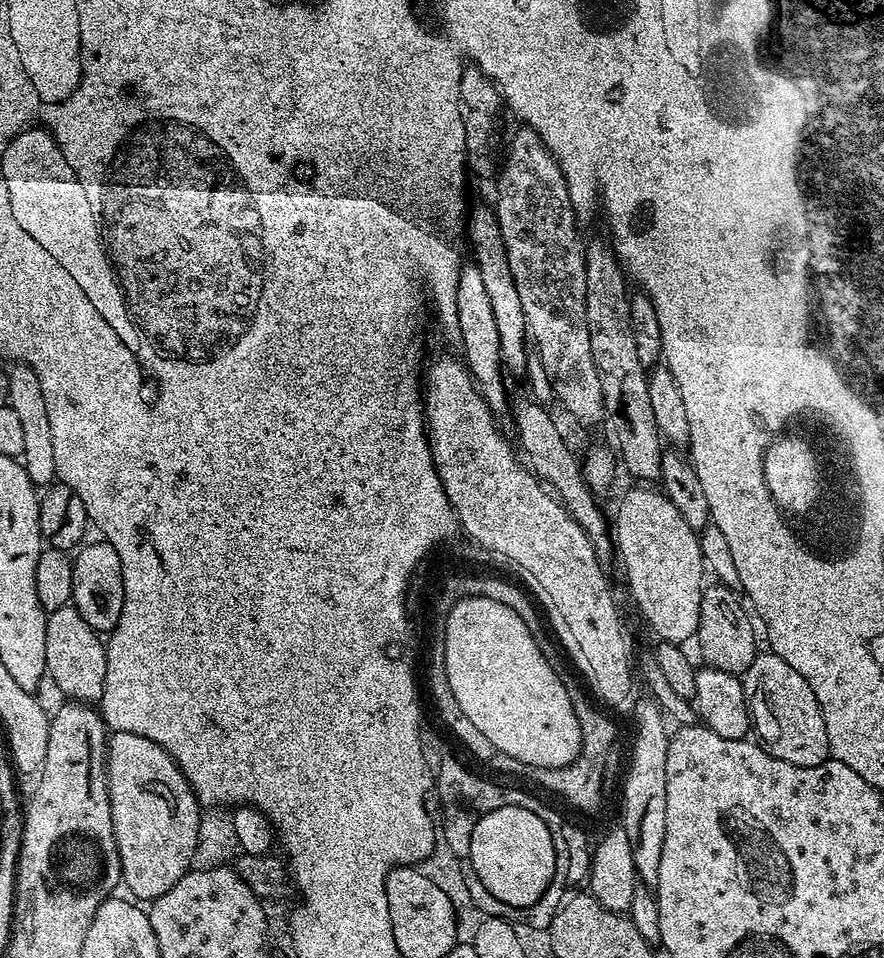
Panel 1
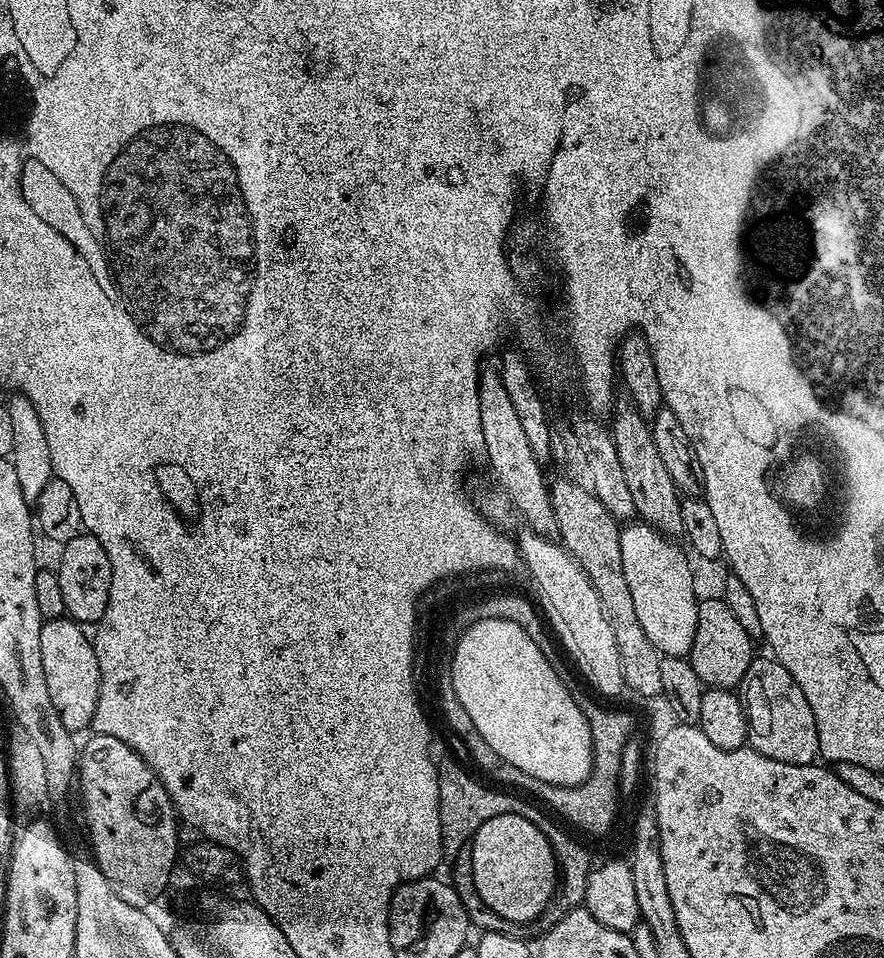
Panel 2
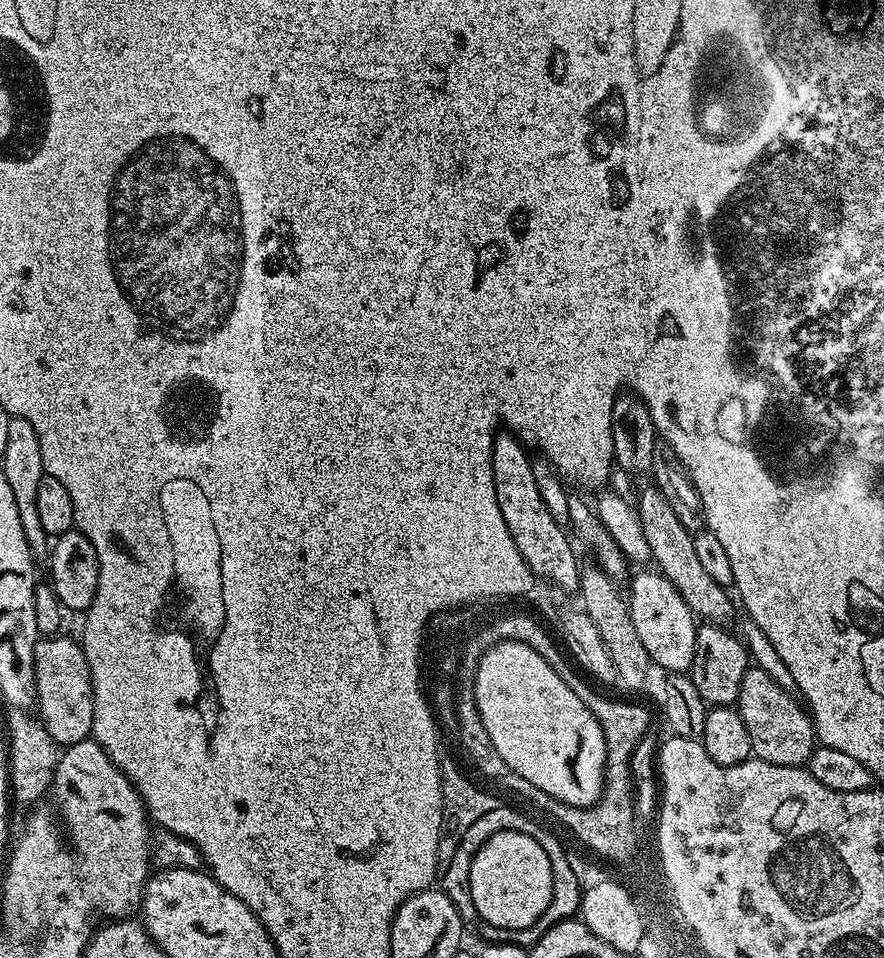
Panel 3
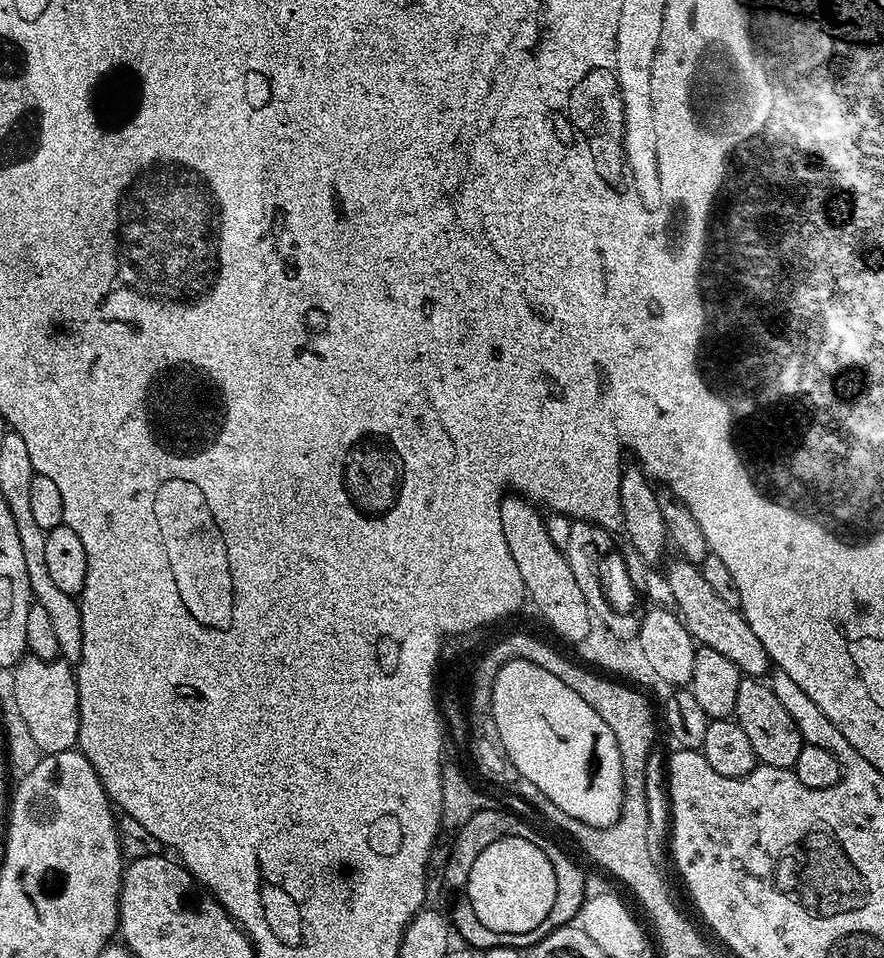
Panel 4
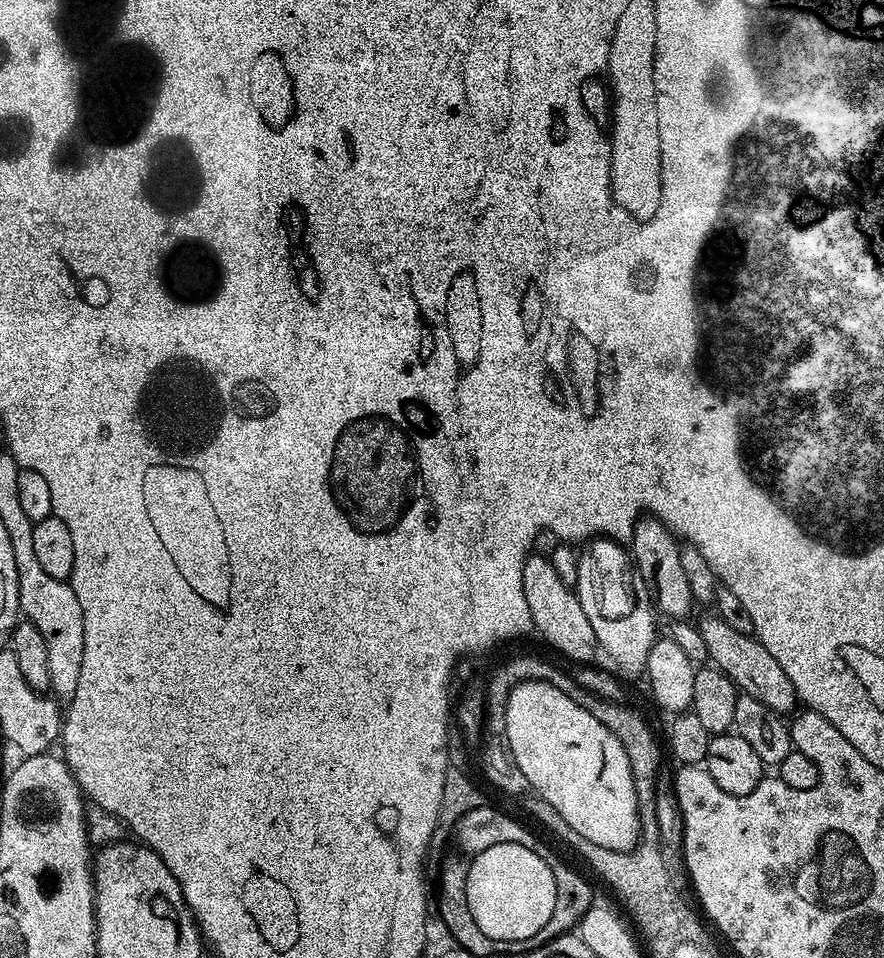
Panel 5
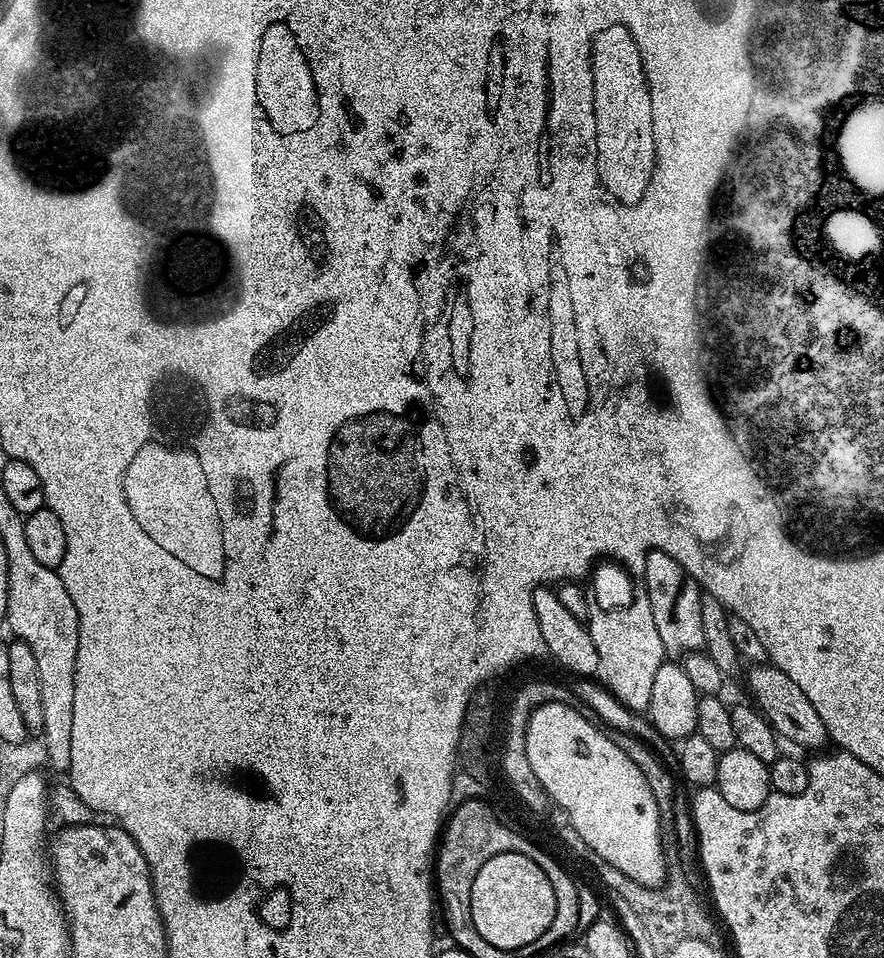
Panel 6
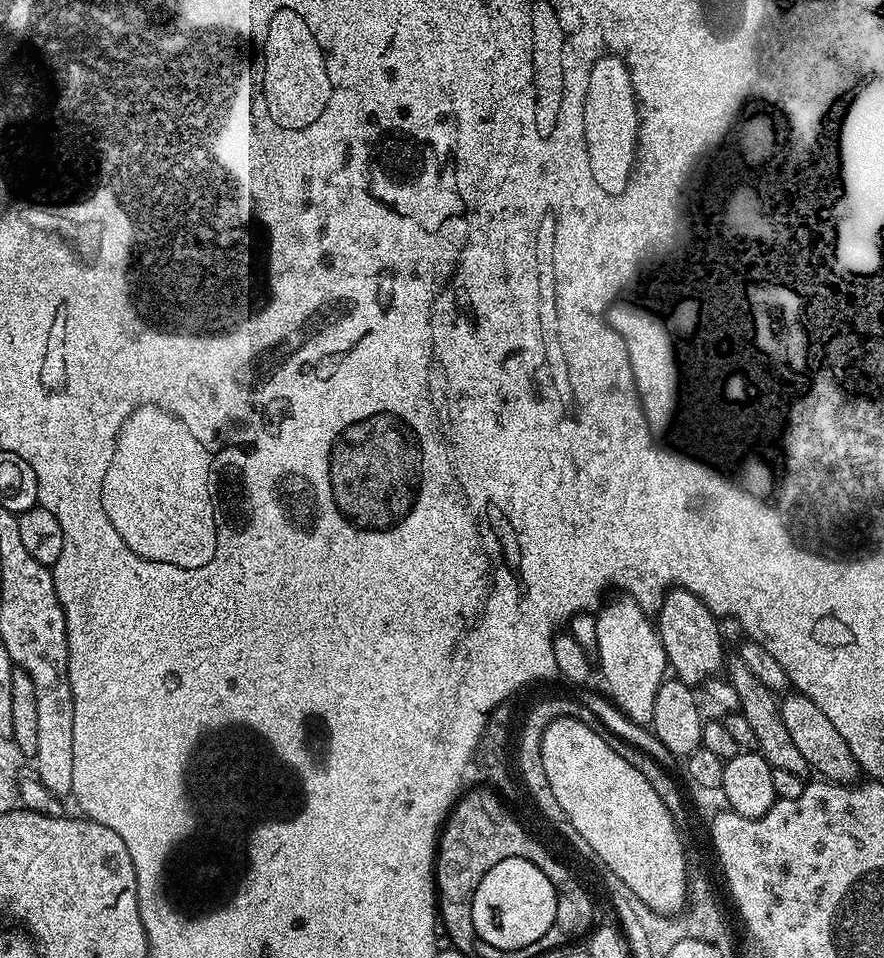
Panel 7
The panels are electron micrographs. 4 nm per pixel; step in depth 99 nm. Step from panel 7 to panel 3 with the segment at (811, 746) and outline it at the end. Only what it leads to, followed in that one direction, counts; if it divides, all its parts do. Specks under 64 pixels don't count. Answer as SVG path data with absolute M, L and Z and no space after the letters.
M648 482L636 498L634 497L634 505L640 515L642 531L647 545L650 546L655 567L667 577L678 590L678 594L682 594L682 600L686 602L686 606L690 606L693 616L718 625L728 622L724 620L732 616L733 597L725 585L714 582L714 578L710 578L709 572L702 567L698 553L694 551L693 533L688 532L686 526L682 526L682 521L678 519L678 514L674 514L670 502L666 502L662 490L656 488L655 483Z

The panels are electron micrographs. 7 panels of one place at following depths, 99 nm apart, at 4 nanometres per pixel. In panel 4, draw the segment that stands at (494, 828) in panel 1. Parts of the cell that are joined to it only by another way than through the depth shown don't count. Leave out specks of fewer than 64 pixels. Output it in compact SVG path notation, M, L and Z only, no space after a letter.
M504 837L487 846L470 869L466 896L482 926L502 934L534 930L554 906L554 869L546 854L524 837Z

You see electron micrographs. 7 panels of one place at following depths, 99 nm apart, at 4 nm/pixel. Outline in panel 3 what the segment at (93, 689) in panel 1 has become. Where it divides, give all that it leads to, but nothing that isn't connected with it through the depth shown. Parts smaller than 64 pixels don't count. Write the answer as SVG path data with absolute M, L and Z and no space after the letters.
M64 635L37 639L34 646L35 707L40 708L40 724L57 746L77 744L89 739L94 722L92 675L86 662L83 643Z

